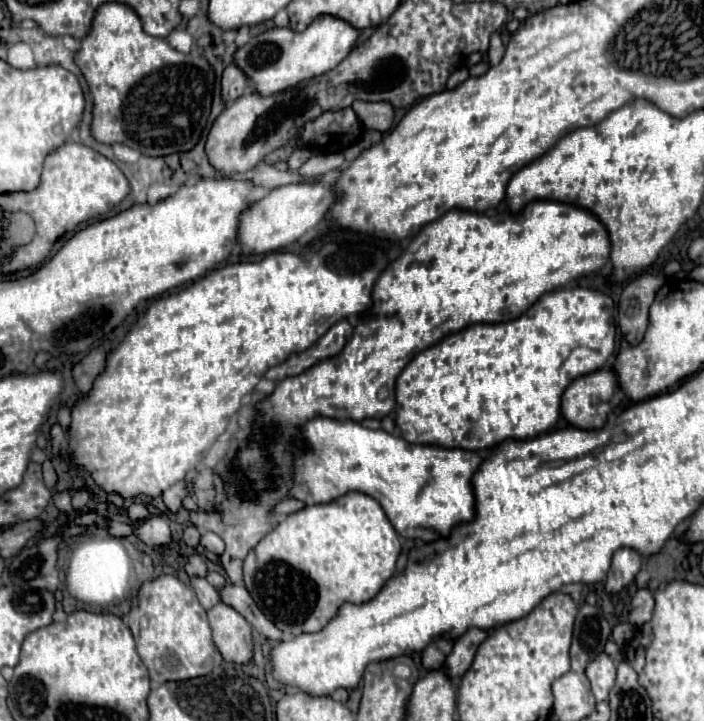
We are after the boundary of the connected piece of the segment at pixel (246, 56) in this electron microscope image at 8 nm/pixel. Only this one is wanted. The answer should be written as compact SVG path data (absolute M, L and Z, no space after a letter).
M322 14L318 16L304 32L294 32L290 28L272 28L254 36L246 46L236 52L236 66L242 68L248 78L256 84L256 90L262 96L270 96L296 86L302 80L320 76L336 68L350 52L362 30L354 28L342 18Z

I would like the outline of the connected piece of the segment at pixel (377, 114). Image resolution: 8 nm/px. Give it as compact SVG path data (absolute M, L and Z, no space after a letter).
M354 102L356 110L360 110L360 124L364 130L388 132L394 122L394 108L388 102Z

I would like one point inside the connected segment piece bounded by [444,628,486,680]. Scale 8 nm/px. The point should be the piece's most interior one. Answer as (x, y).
(460, 658)

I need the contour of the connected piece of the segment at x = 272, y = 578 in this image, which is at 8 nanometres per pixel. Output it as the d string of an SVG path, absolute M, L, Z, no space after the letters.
M348 492L326 504L304 506L286 516L272 532L268 532L244 560L244 586L264 616L284 632L298 636L302 632L322 630L344 602L364 604L372 600L380 588L394 576L400 542L394 526L386 518L382 506L360 492Z

